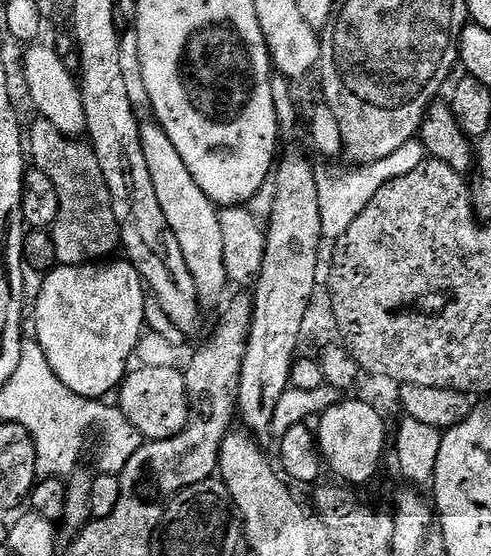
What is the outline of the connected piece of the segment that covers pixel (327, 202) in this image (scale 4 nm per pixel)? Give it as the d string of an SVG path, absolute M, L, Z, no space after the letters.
M416 138L405 142L405 146L401 146L401 150L393 150L393 154L389 154L389 158L381 158L381 162L364 164L351 170L355 172L343 172L340 176L320 175L318 177L319 206L324 237L331 242L339 240L341 234L345 234L345 230L349 230L349 226L353 226L357 214L361 214L361 210L365 210L365 206L369 206L369 202L373 202L373 194L377 194L377 190L381 190L381 186L393 182L393 178L401 178L405 174L409 174L409 170L417 170L417 166L421 166L421 162L426 159L428 159L428 154L423 149L423 142Z

